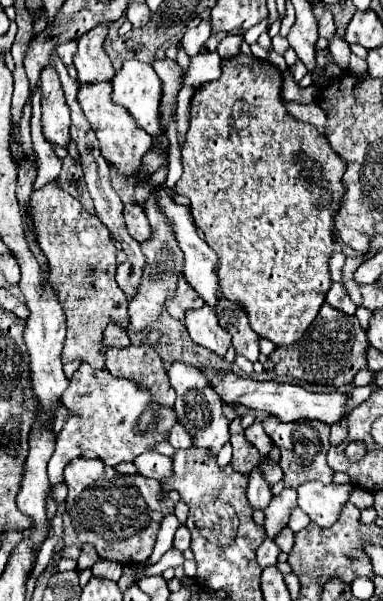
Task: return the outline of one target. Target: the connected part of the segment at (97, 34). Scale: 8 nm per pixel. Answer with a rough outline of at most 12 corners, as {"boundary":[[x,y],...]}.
{"boundary":[[107,25],[77,41],[73,63],[81,83],[113,79],[103,49]]}

